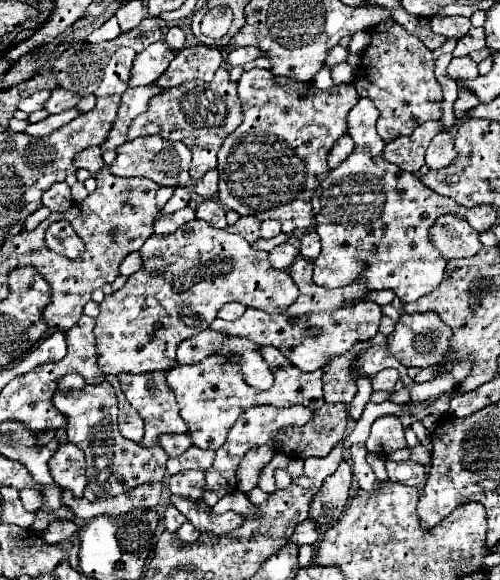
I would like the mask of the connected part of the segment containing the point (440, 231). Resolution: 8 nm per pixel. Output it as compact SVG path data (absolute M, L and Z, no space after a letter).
M459 215L437 217L437 223L429 227L429 239L433 239L433 247L437 247L447 261L473 257L483 247L479 231L469 227L469 223Z

